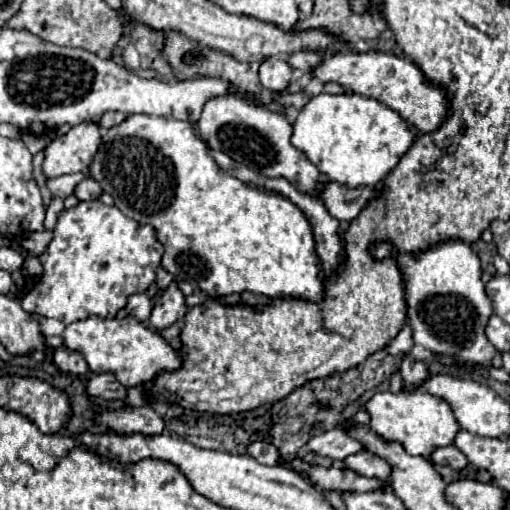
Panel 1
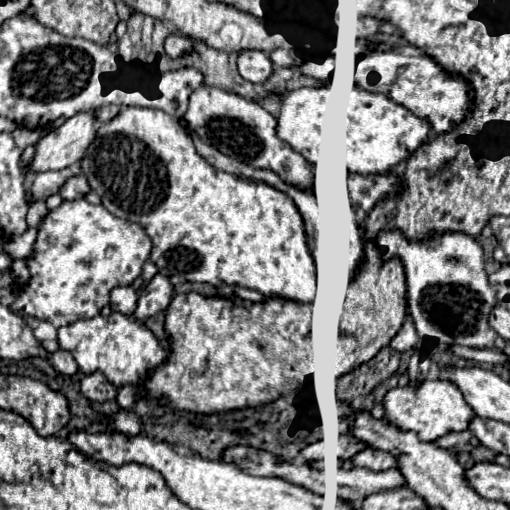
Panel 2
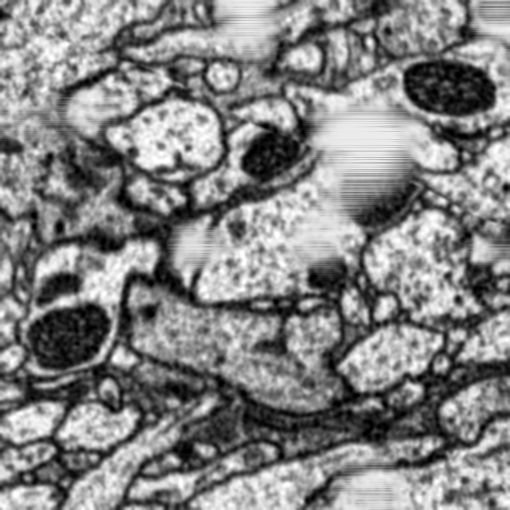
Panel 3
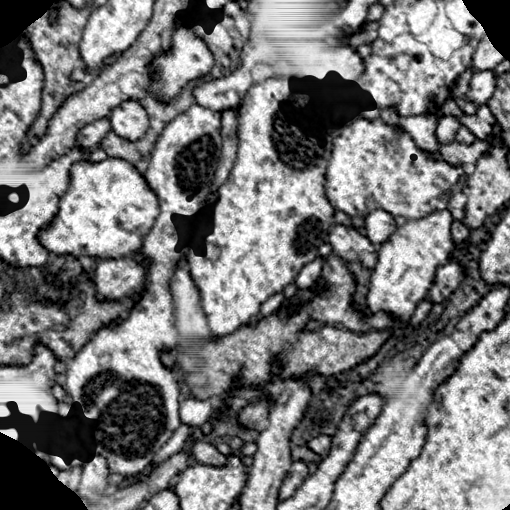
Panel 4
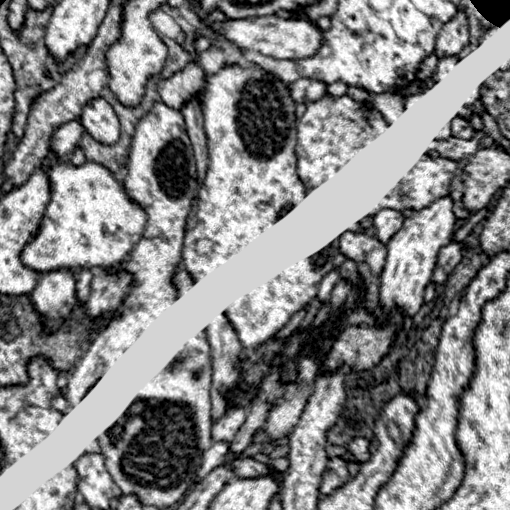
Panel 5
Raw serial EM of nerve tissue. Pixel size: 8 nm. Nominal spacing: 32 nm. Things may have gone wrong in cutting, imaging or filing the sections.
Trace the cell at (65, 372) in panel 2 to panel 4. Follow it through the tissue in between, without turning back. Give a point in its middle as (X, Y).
(461, 233)

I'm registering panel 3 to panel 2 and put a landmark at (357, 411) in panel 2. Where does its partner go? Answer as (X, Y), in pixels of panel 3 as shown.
(174, 414)

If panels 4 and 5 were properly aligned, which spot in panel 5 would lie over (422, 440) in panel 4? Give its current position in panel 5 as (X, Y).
(463, 466)

